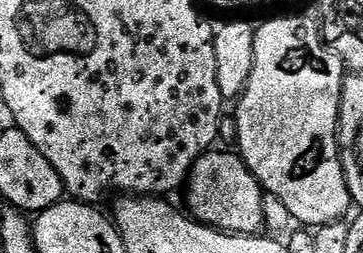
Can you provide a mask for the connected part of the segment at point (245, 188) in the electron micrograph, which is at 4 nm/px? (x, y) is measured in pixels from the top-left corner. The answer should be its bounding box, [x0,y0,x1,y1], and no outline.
[185,151,265,235]

